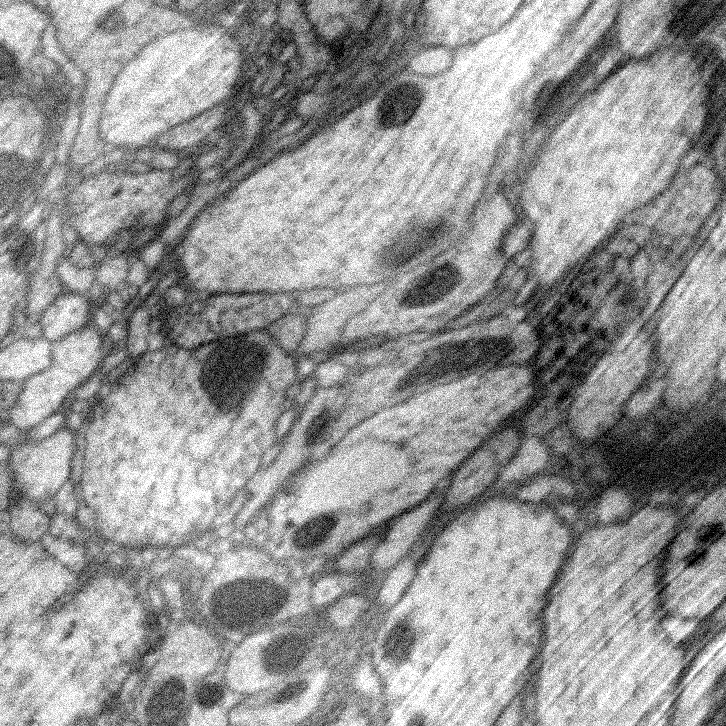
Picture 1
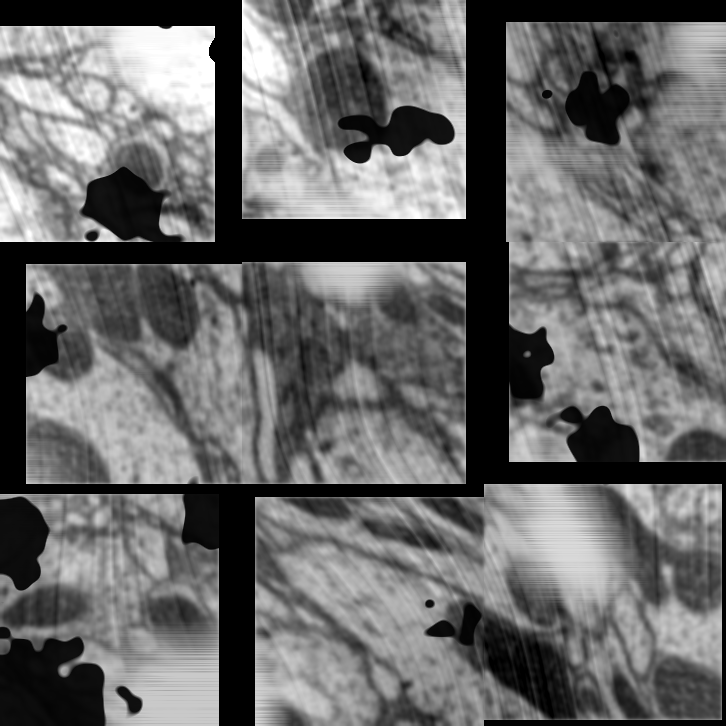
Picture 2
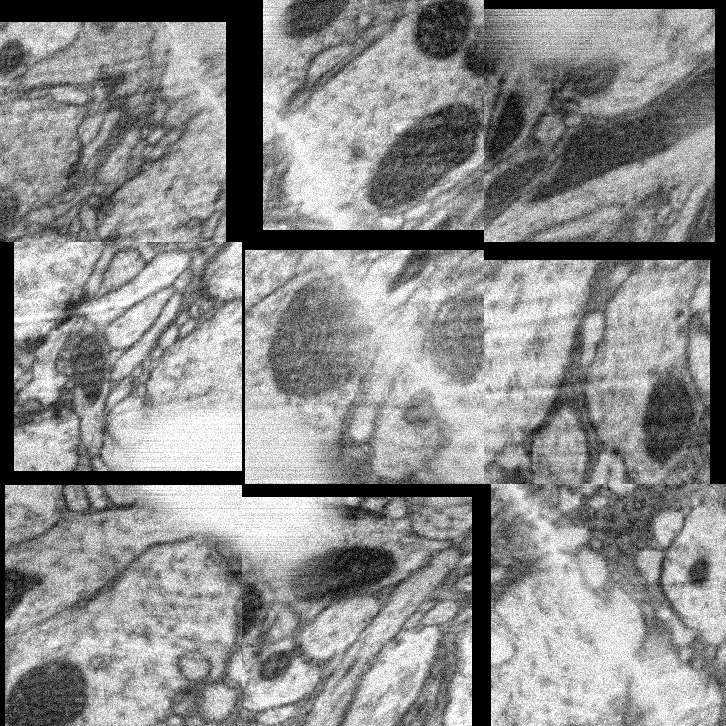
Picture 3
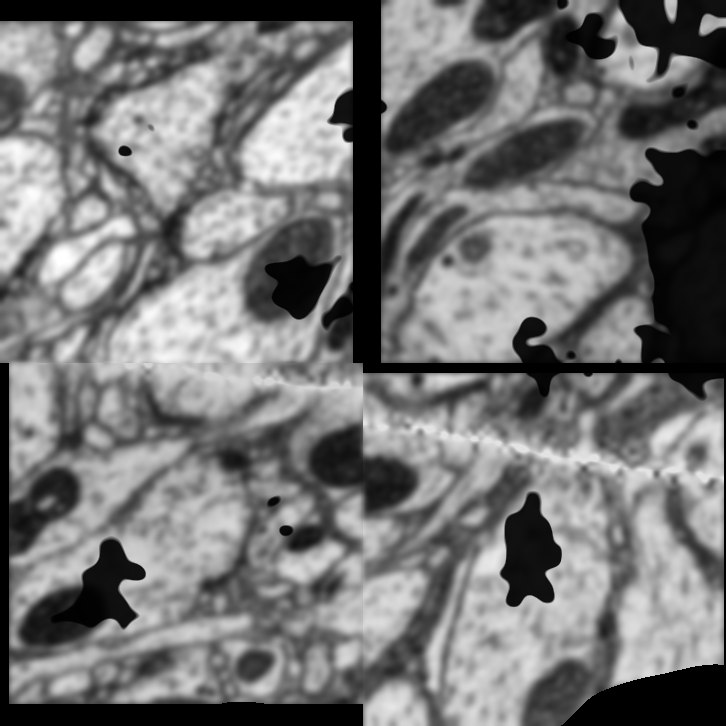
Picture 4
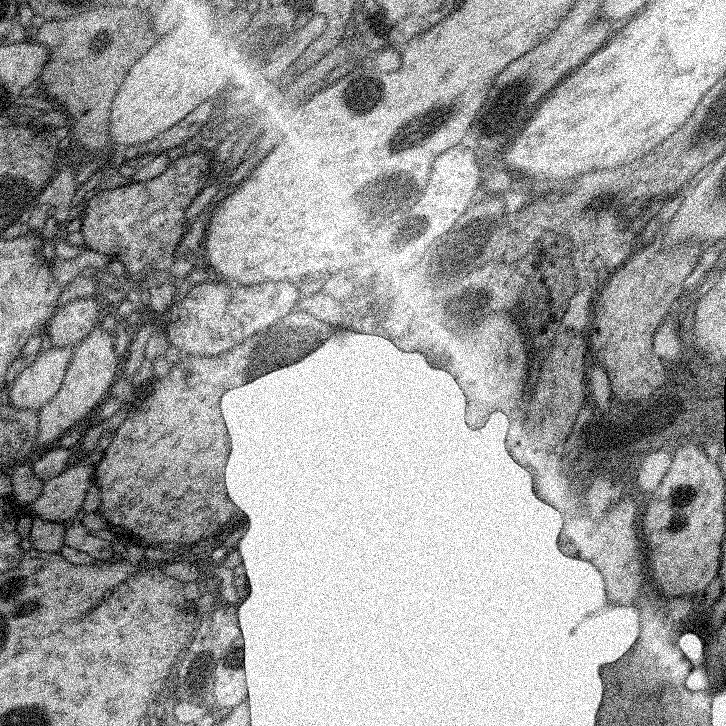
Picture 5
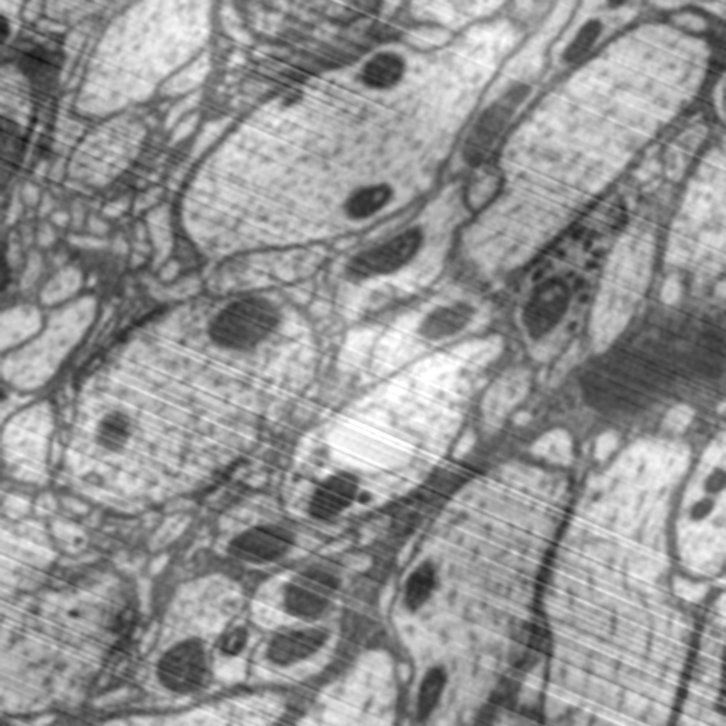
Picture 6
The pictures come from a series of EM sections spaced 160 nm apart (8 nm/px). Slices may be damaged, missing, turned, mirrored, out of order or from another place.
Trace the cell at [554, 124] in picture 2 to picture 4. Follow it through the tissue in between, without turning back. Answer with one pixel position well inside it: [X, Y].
[165, 43]

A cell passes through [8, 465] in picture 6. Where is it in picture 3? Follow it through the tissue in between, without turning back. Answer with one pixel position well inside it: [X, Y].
[126, 423]

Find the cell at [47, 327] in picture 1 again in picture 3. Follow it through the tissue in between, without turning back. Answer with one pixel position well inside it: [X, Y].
[126, 266]

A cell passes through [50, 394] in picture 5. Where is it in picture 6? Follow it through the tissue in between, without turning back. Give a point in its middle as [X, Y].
[22, 323]

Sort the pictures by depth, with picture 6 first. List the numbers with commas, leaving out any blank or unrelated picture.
6, 1, 5, 4, 3, 2

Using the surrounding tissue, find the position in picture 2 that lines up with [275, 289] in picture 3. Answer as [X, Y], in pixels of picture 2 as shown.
[401, 36]

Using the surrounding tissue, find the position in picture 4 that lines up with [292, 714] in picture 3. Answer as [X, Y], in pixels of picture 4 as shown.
[318, 583]

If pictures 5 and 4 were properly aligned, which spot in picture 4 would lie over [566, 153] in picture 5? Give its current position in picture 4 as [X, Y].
[618, 80]

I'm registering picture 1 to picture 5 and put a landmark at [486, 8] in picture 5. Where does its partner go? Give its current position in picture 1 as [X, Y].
[526, 15]

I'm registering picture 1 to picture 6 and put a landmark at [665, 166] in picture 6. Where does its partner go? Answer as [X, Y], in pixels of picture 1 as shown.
[662, 222]

